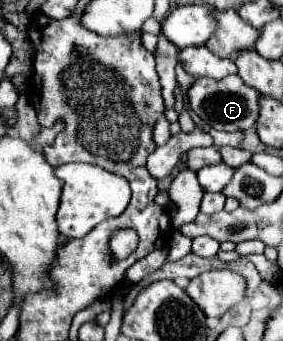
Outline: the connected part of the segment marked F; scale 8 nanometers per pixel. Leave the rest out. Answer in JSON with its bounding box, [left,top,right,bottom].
[188,75,260,131]

